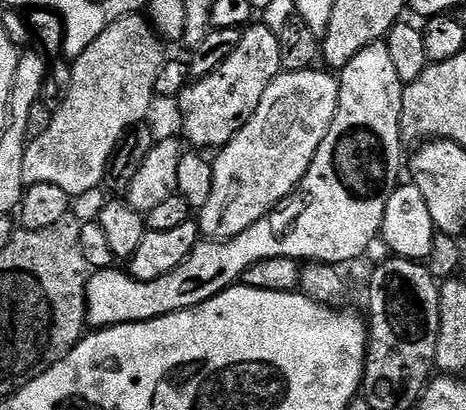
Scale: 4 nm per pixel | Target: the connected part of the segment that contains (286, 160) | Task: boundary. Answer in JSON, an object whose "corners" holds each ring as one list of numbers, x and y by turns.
{"corners":[[316,70,284,71,280,74,272,82,270,89,262,93,262,101,258,109,254,109,254,117,250,117,250,121,242,125,240,132,225,147,219,148,217,155,220,156,212,163,214,185,210,188,210,201,206,201,206,205,198,211,201,236,208,239,238,237,238,233,250,229,254,221,270,213,285,197,296,190,302,177,310,169,314,153,318,153,318,145,322,145,338,109,339,78,327,70]]}

